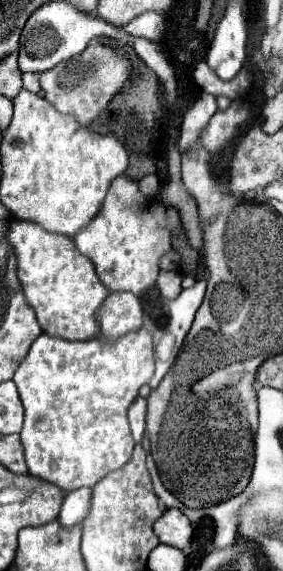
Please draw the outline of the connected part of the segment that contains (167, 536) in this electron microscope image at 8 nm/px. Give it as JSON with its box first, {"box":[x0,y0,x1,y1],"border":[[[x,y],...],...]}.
{"box":[153,509,193,549],"border":[[[165,509],[165,513],[153,523],[153,531],[161,543],[185,549],[191,543],[193,527],[179,509]]]}

